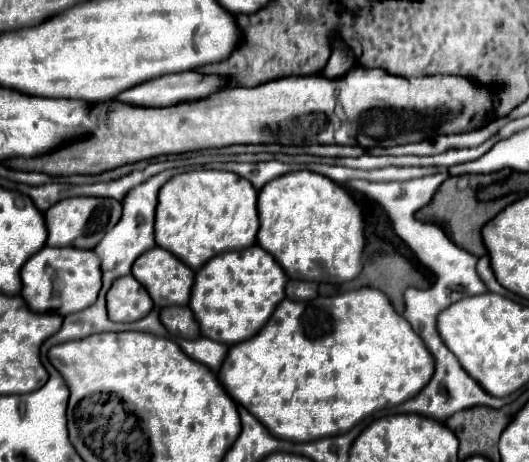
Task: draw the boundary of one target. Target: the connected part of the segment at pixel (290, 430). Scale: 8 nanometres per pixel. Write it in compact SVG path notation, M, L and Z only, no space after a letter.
M364 287L364 289L346 291L346 293L332 295L332 297L316 297L312 301L284 299L276 307L276 311L272 313L272 317L268 319L268 323L262 327L262 331L258 335L254 335L252 339L248 339L244 343L236 343L228 349L226 359L222 361L222 367L216 377L218 377L220 385L226 389L226 393L236 403L244 405L256 419L260 419L260 423L264 423L264 427L270 431L270 435L274 435L278 439L288 439L294 443L306 443L306 441L316 441L322 437L334 437L334 435L346 433L356 423L360 423L364 417L368 417L388 405L400 405L400 403L408 401L410 397L414 397L420 391L420 387L424 387L424 383L428 383L428 375L432 375L432 359L428 359L428 351L424 351L424 343L420 343L420 337L412 331L412 327L408 327L408 323L404 323L404 317L394 311L394 307L390 305L388 297L382 291Z

